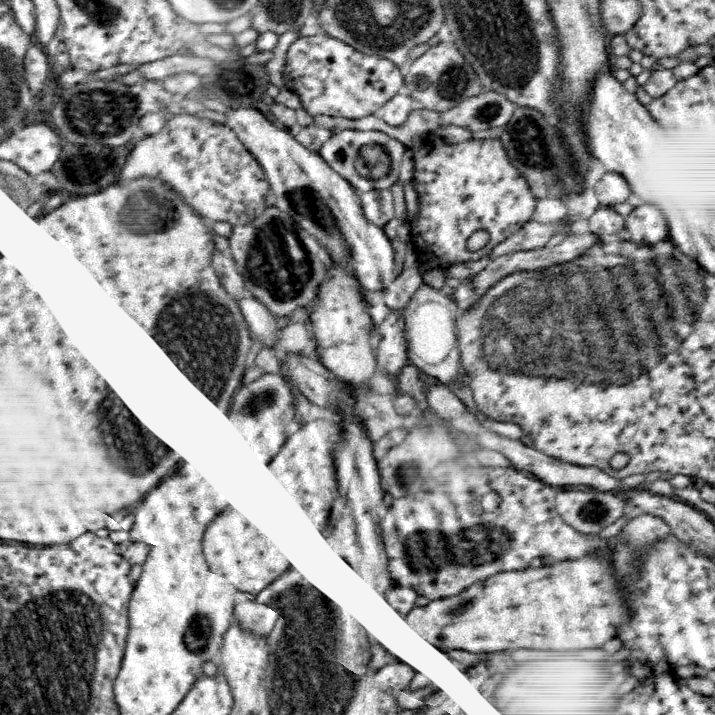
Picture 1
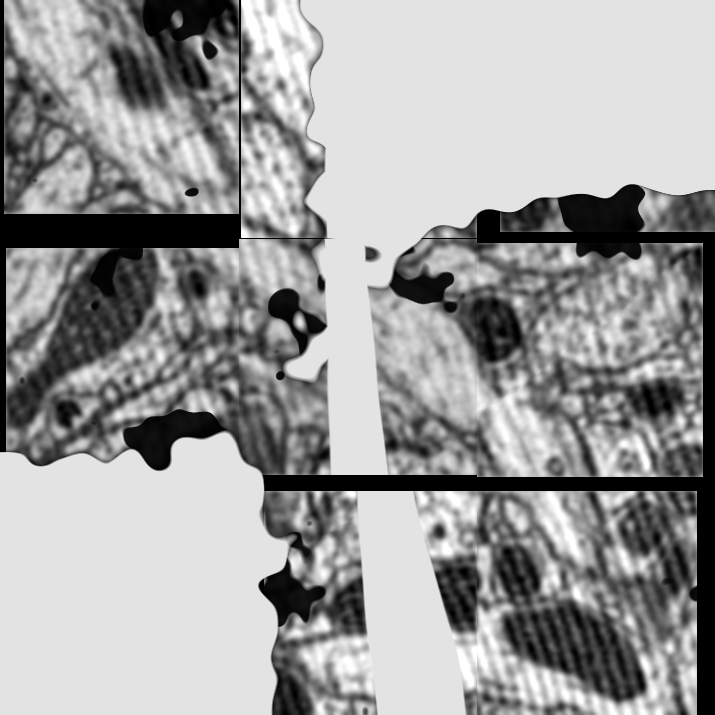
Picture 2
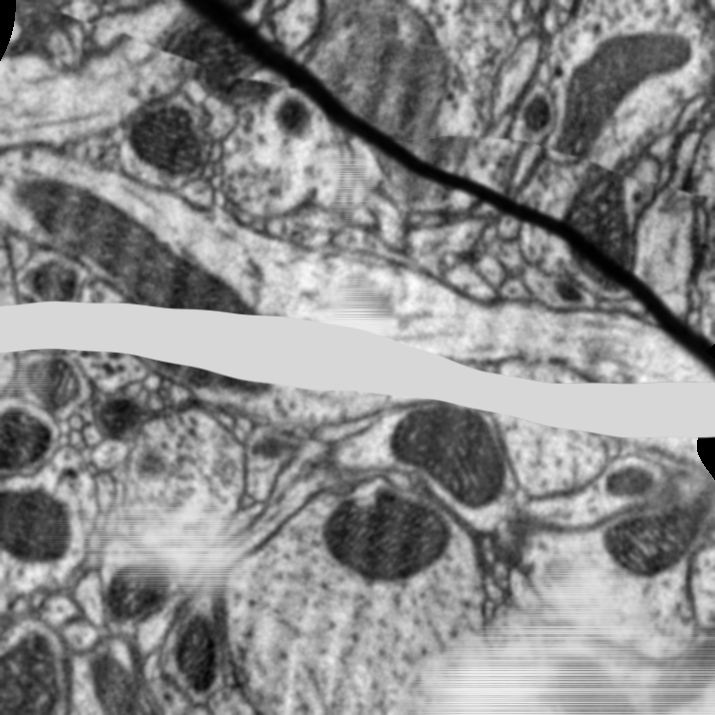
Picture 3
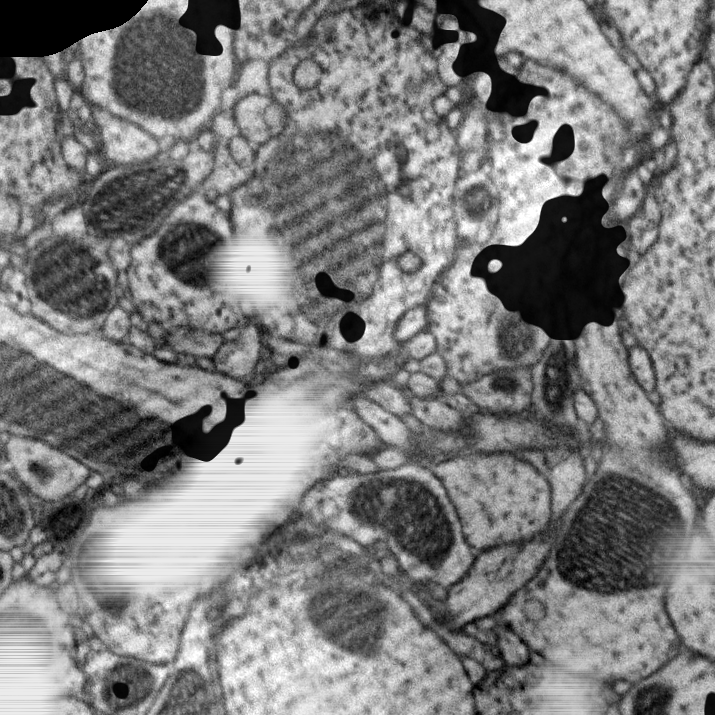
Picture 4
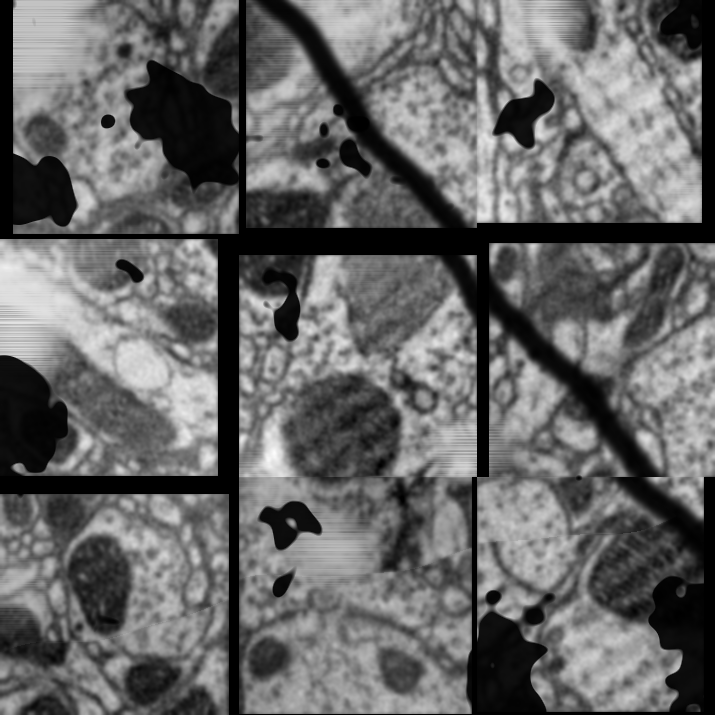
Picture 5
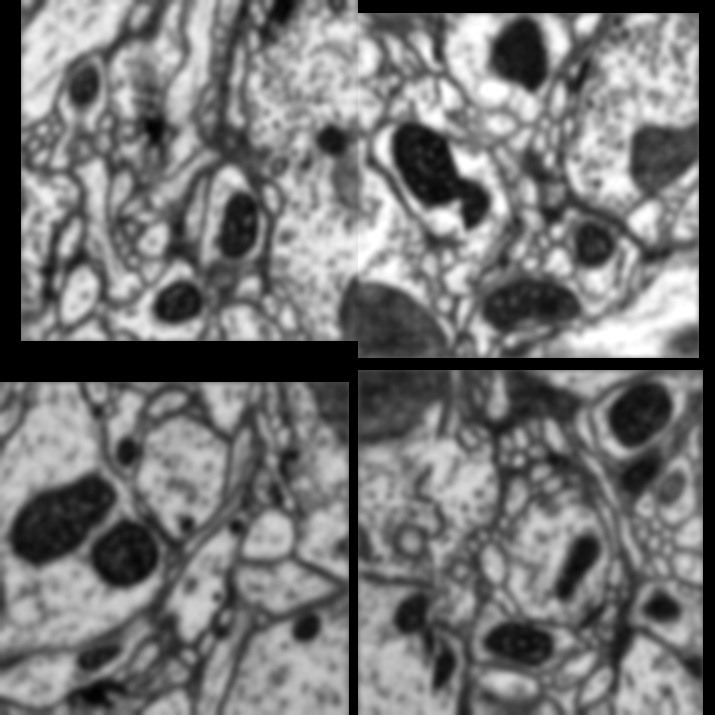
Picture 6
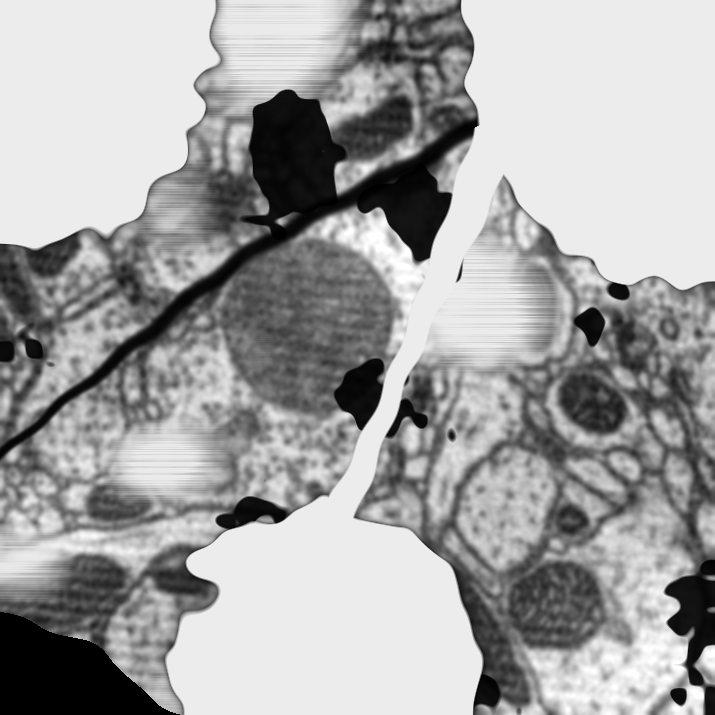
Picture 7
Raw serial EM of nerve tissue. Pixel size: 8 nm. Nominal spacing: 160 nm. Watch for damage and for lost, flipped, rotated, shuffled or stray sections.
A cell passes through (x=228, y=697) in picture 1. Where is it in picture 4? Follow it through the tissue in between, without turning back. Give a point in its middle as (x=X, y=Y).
(x=705, y=622)

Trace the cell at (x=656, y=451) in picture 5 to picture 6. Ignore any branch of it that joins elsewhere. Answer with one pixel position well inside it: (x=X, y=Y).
(x=83, y=293)

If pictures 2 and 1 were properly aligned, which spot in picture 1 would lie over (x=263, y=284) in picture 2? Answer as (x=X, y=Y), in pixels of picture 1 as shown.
(x=364, y=430)

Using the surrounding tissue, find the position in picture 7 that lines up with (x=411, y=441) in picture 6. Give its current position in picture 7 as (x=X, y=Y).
(x=252, y=376)

